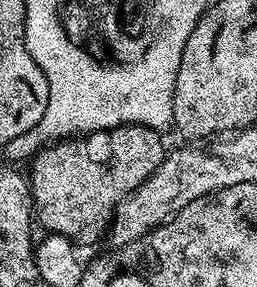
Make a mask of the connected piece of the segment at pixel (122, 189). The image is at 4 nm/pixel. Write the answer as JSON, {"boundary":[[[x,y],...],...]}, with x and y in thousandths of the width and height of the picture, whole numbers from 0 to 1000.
{"boundary":[[[541,429],[440,443],[416,456],[366,456],[354,470],[311,470],[183,498],[128,544],[132,585],[109,596],[117,683],[132,690],[128,760],[198,819],[245,819],[292,840],[381,833],[416,815],[447,728],[619,582],[654,537],[611,453]]]}

